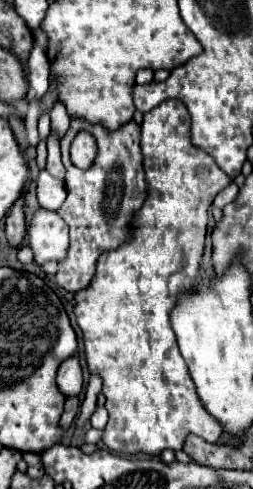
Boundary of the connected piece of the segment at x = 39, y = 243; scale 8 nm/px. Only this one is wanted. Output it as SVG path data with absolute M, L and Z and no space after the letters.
M40 208L28 226L28 240L34 252L36 264L46 264L50 260L62 262L68 252L68 224L50 210Z

